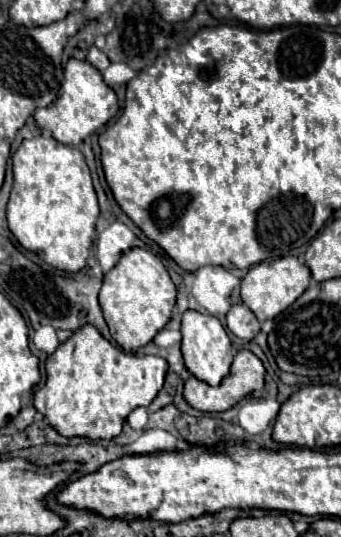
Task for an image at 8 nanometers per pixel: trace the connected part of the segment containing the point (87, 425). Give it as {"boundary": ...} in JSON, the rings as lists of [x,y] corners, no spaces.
{"boundary":[[[85,325],[49,355],[45,363],[47,381],[35,393],[35,407],[63,437],[113,439],[135,407],[147,407],[157,397],[167,367],[163,357],[126,352],[109,343],[93,325]]]}

